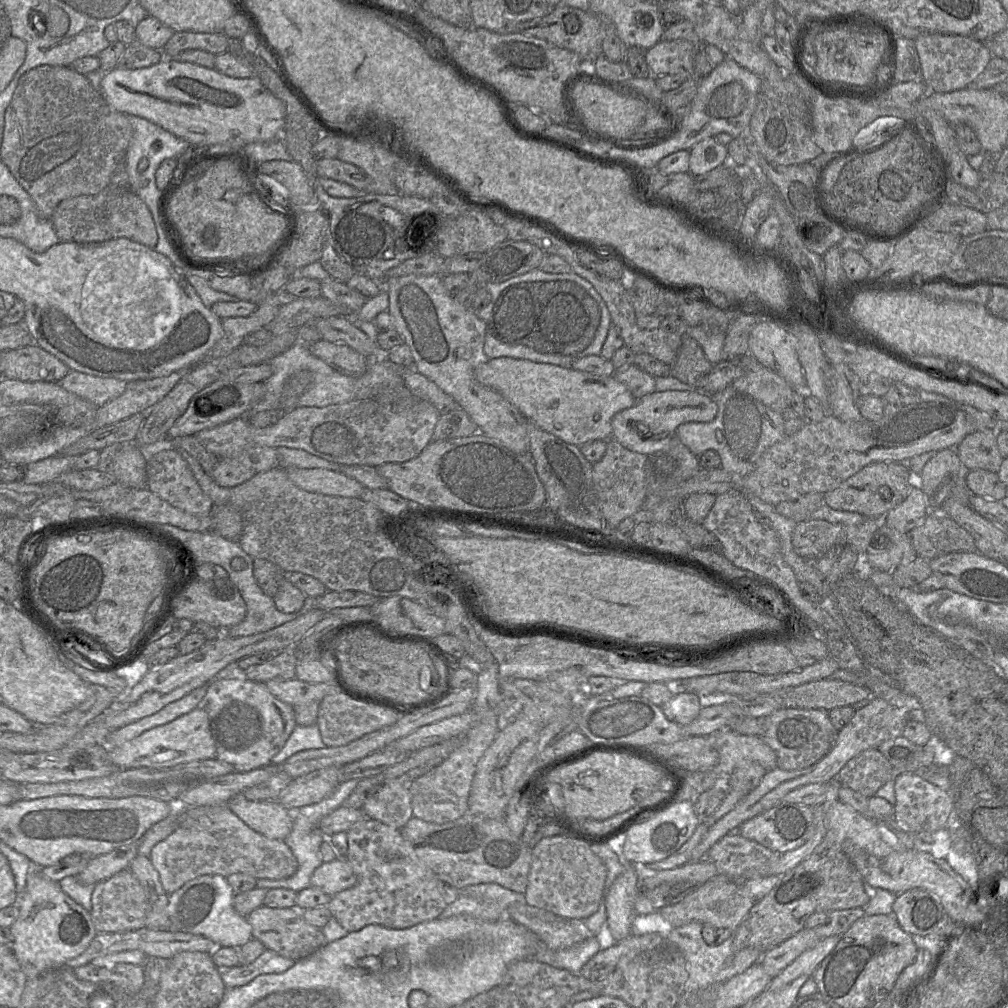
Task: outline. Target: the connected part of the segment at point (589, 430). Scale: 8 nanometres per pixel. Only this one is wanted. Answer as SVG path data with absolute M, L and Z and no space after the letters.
M508 357L489 359L476 368L474 375L479 383L499 392L528 421L563 441L578 447L586 442L594 440L608 441L608 439L612 438L611 421L613 416L622 410L631 408L637 402L629 389L616 380L614 376L602 376L526 359Z

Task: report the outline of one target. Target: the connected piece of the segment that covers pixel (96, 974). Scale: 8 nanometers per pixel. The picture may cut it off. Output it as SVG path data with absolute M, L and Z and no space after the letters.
M89 962L74 968L73 972L80 980L91 983L110 983L130 996L136 995L144 983L142 966L130 963L98 967Z

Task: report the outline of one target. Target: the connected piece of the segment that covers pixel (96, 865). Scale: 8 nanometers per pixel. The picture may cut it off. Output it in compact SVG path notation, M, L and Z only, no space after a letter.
M139 840L101 856L92 857L87 866L76 875L81 884L96 884L126 869L138 855Z

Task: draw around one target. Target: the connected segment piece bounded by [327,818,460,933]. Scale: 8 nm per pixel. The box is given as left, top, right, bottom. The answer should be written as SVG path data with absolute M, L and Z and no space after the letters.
M365 818L355 823L346 834L348 848L345 859L355 873L356 883L331 896L327 907L331 918L348 933L368 925L405 929L437 919L458 896L460 890L443 882L420 860L400 829Z

